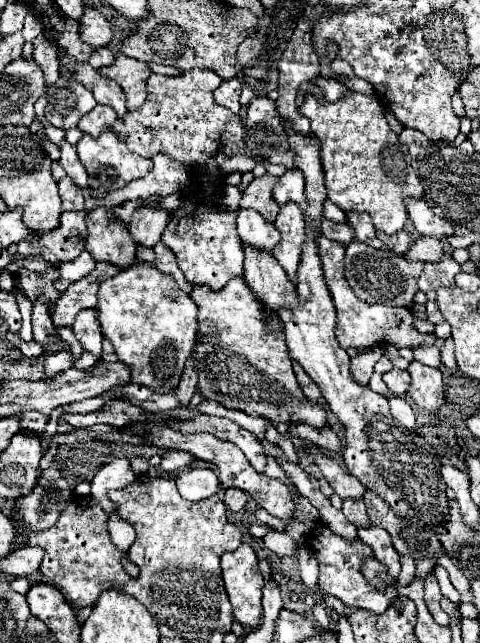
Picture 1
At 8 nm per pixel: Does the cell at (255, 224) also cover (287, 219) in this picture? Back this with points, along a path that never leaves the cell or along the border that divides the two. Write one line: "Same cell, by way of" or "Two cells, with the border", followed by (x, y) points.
Two cells, with the border (272, 253), (272, 250), (275, 249), (275, 247), (280, 243), (281, 238), (278, 229), (276, 228), (276, 226), (274, 226), (274, 223)

